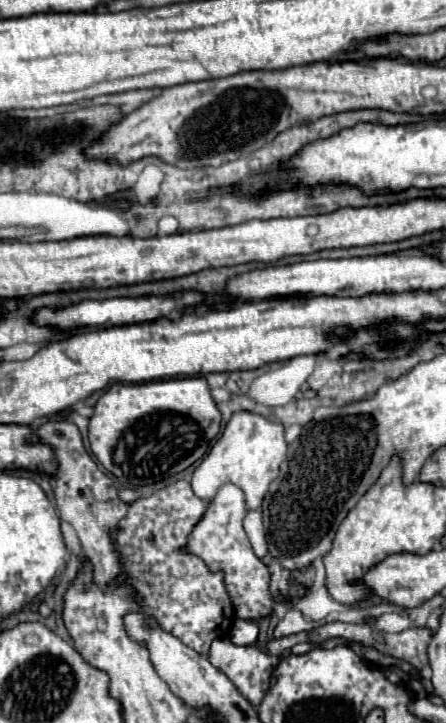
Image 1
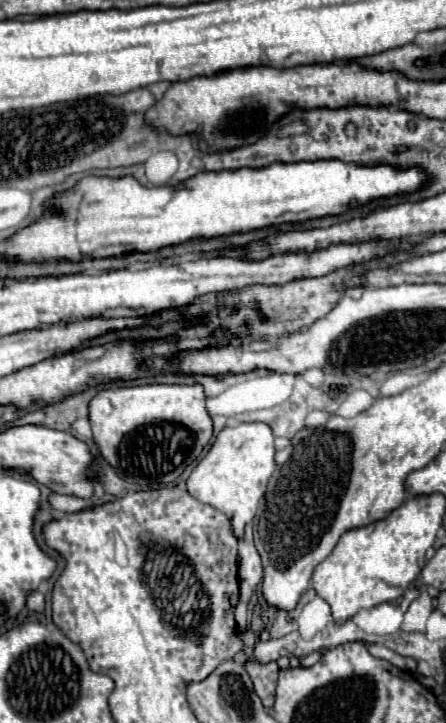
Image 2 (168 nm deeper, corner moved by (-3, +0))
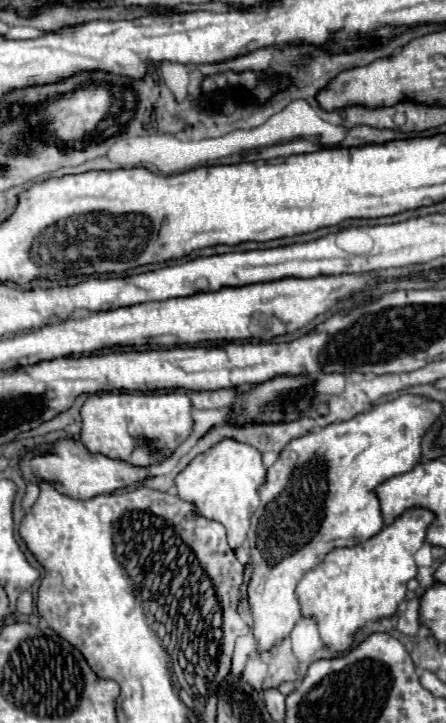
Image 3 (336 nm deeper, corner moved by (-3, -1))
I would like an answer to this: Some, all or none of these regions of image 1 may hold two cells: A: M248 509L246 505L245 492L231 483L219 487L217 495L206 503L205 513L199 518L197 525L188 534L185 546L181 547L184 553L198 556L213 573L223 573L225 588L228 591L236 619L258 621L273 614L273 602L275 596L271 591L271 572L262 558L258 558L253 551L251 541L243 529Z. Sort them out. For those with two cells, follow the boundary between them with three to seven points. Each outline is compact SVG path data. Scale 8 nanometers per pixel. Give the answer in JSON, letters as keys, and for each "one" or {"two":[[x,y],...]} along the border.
{"A":"one"}

